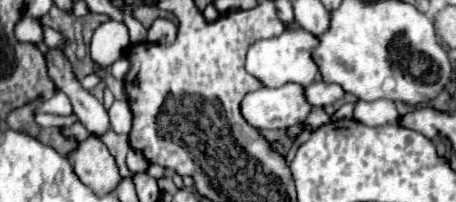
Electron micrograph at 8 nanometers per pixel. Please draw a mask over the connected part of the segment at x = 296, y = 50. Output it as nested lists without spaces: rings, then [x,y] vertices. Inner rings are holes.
[[[297,27],[293,31],[283,31],[273,39],[259,39],[247,51],[245,69],[257,77],[265,87],[281,87],[285,83],[309,85],[317,75],[317,65],[311,59],[311,49],[317,47],[317,39],[305,29]]]

